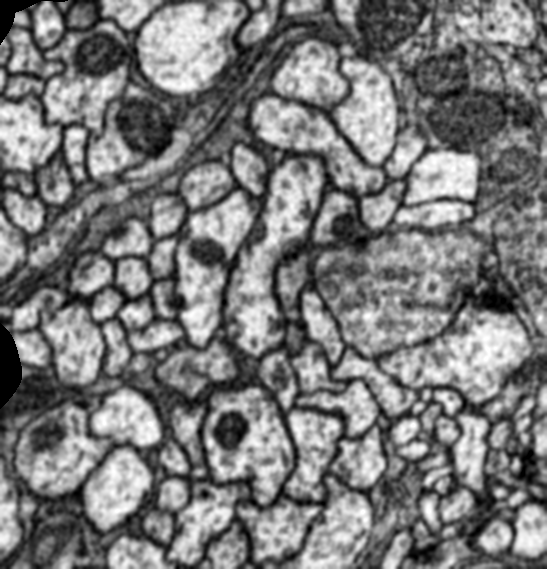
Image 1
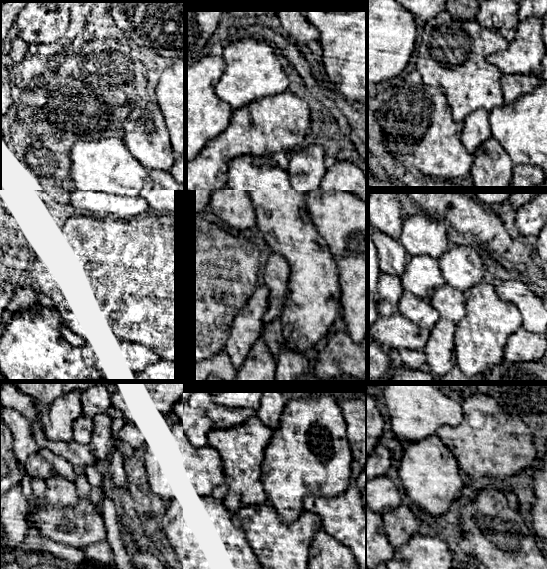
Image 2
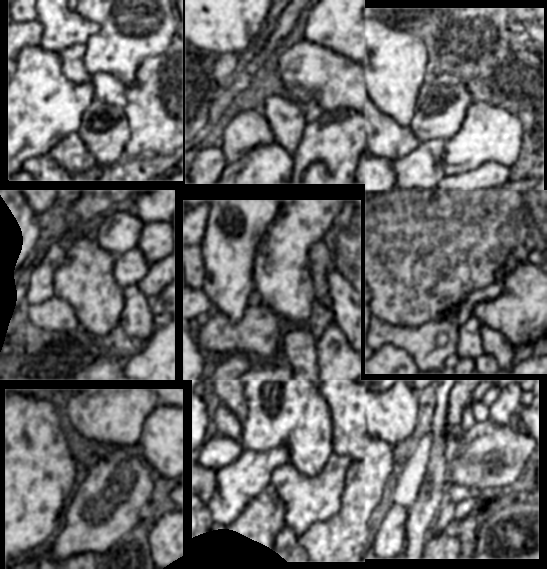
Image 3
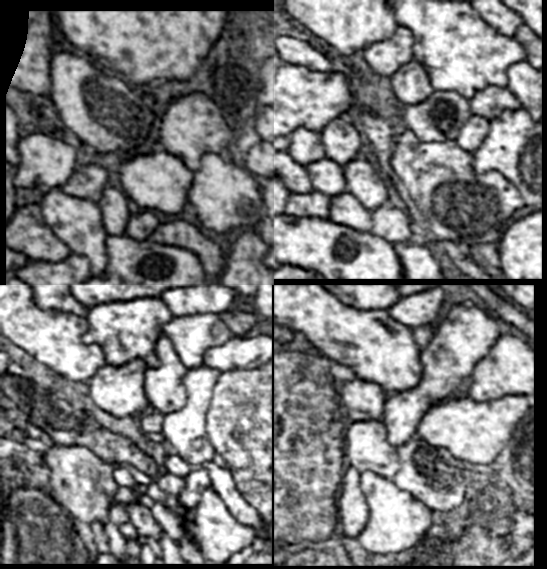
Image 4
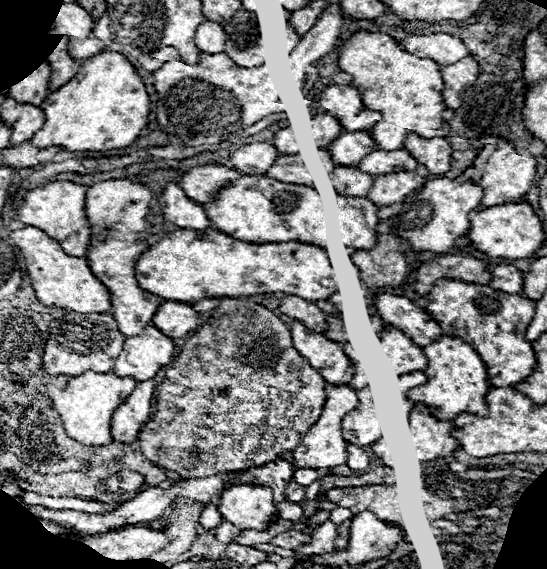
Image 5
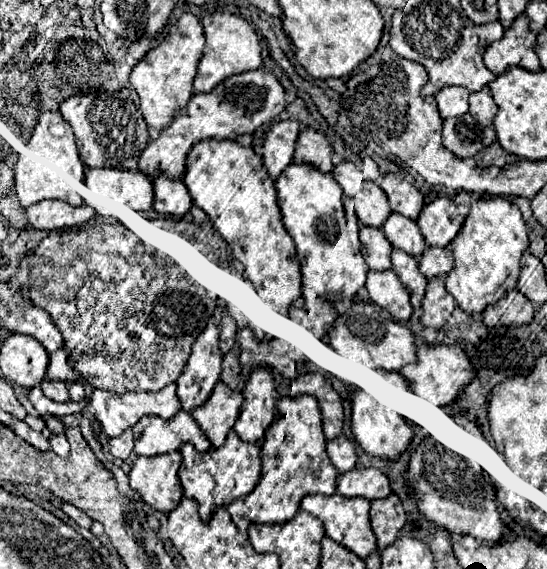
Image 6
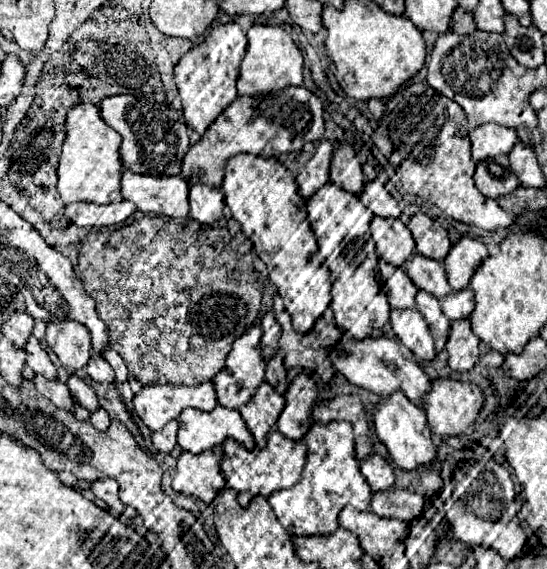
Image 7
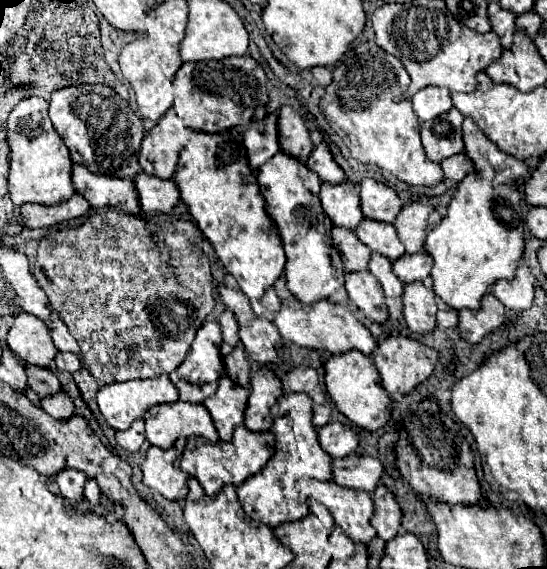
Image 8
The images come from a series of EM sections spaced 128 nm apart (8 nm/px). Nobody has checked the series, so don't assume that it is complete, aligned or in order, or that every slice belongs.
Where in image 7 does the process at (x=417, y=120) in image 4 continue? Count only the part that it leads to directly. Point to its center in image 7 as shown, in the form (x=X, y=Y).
(x=493, y=178)

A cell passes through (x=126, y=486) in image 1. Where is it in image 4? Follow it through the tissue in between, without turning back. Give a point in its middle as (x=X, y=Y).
(x=157, y=179)

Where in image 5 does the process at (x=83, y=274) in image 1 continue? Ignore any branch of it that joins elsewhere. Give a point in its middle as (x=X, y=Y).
(x=340, y=106)

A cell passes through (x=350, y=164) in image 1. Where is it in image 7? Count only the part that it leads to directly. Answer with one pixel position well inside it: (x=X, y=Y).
(x=281, y=123)

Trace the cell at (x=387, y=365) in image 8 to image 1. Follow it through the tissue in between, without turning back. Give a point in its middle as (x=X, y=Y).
(x=54, y=453)

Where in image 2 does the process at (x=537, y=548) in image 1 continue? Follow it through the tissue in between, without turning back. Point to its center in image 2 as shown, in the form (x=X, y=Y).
(x=12, y=507)

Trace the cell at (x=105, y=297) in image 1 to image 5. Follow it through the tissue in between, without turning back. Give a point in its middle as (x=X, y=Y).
(x=390, y=132)

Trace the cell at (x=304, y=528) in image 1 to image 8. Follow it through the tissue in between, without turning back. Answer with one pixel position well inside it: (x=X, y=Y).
(x=314, y=542)

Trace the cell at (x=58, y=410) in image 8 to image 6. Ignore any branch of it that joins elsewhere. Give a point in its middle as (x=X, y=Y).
(x=60, y=444)

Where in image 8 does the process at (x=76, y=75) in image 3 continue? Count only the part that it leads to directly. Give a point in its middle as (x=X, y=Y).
(x=482, y=240)

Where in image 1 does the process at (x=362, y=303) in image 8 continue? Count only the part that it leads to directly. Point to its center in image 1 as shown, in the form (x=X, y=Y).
(x=159, y=334)

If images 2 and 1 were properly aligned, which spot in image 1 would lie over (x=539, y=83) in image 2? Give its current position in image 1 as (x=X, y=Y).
(x=15, y=90)

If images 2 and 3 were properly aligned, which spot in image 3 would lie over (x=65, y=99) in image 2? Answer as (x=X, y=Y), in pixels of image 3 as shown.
(x=508, y=69)

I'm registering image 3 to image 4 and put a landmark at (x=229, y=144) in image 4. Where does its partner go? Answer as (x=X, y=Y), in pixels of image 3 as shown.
(x=124, y=349)

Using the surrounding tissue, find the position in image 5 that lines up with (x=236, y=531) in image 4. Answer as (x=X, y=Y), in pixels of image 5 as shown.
(x=237, y=497)

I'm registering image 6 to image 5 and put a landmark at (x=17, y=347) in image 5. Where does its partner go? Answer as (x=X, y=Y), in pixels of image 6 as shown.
(x=78, y=75)

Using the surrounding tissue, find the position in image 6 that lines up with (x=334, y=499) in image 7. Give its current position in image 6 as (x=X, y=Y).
(x=297, y=482)

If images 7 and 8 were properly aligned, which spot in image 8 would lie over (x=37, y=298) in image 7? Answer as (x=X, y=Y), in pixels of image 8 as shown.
(x=0, y=301)

